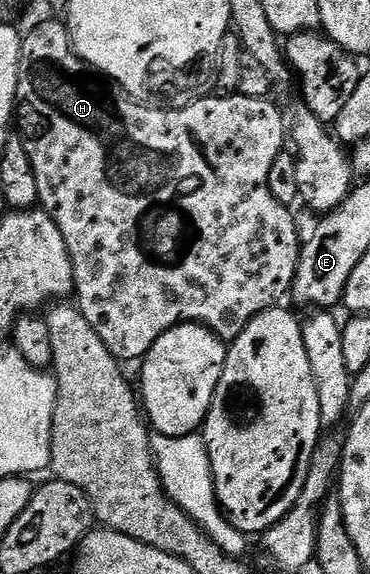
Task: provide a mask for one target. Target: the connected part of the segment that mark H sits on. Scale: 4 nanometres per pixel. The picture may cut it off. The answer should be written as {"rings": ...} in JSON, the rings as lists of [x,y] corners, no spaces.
{"rings":[[[61,19],[46,20],[22,37],[22,57],[18,71],[18,103],[16,132],[36,173],[36,190],[41,211],[47,212],[64,234],[64,246],[72,258],[76,306],[88,318],[88,326],[100,334],[100,342],[119,362],[141,361],[148,350],[169,328],[177,324],[202,324],[227,342],[234,340],[264,310],[287,299],[294,287],[298,260],[302,256],[303,241],[298,240],[298,224],[293,211],[273,197],[269,189],[269,175],[273,163],[284,150],[288,140],[288,124],[273,99],[248,98],[237,94],[207,94],[183,108],[164,108],[143,104],[128,95],[109,76],[95,72],[74,52],[70,29]]]}

